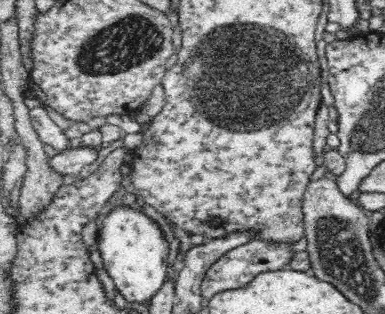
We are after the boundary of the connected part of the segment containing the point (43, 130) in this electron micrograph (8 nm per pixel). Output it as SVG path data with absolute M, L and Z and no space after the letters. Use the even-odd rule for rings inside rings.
M44 109L30 110L31 127L37 132L39 141L50 153L63 153L72 150L71 141L59 128L59 125L49 117Z

